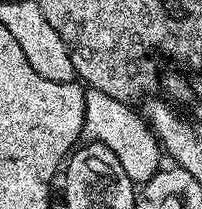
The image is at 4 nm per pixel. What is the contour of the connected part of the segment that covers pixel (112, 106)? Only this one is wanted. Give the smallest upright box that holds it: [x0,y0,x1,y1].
[81,89,163,185]

